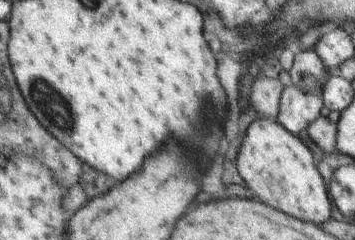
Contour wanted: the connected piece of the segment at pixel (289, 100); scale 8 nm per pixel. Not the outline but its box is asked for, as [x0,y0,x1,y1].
[276,84,322,136]

